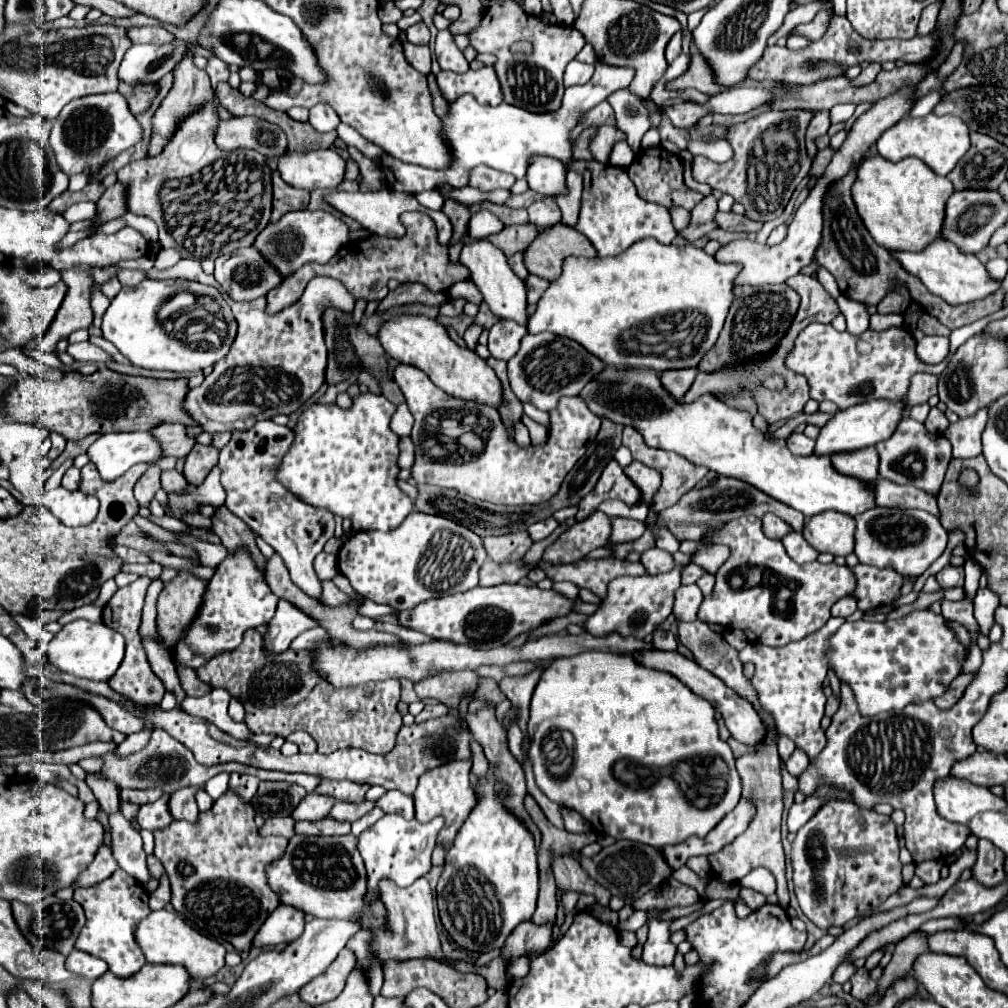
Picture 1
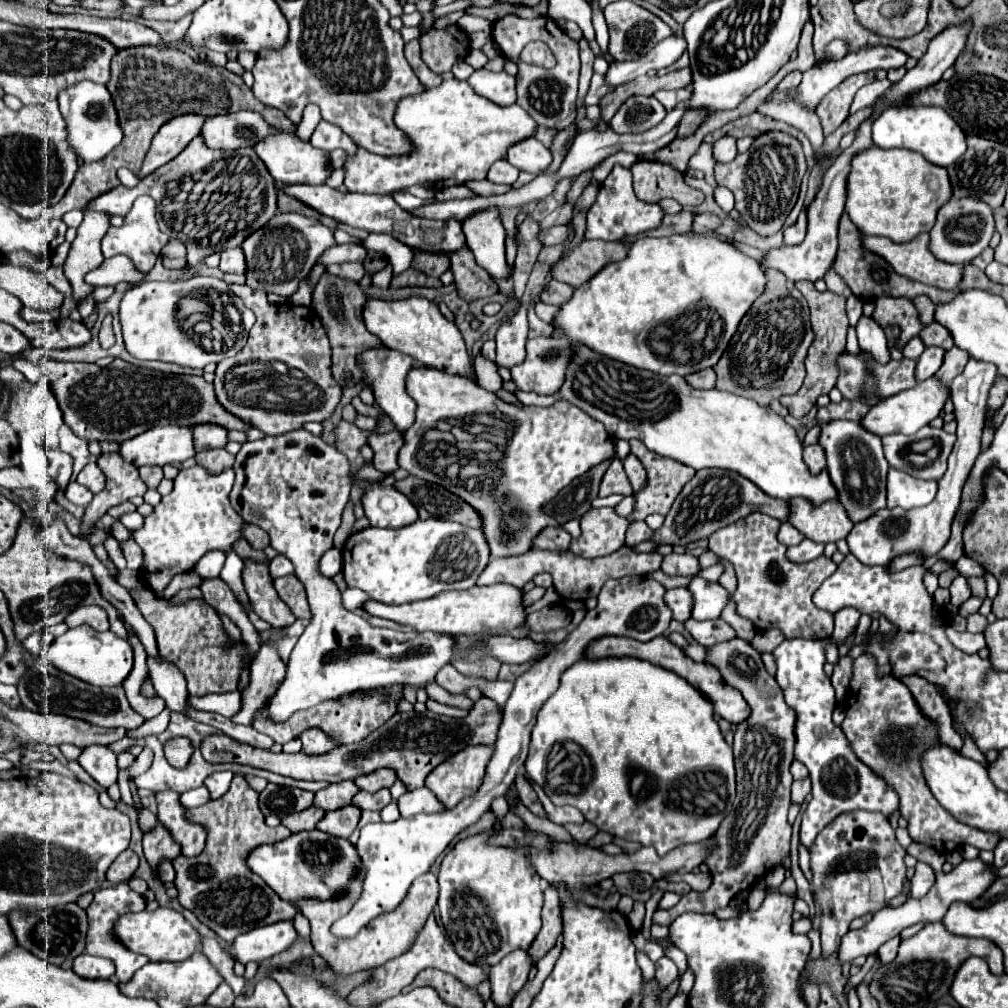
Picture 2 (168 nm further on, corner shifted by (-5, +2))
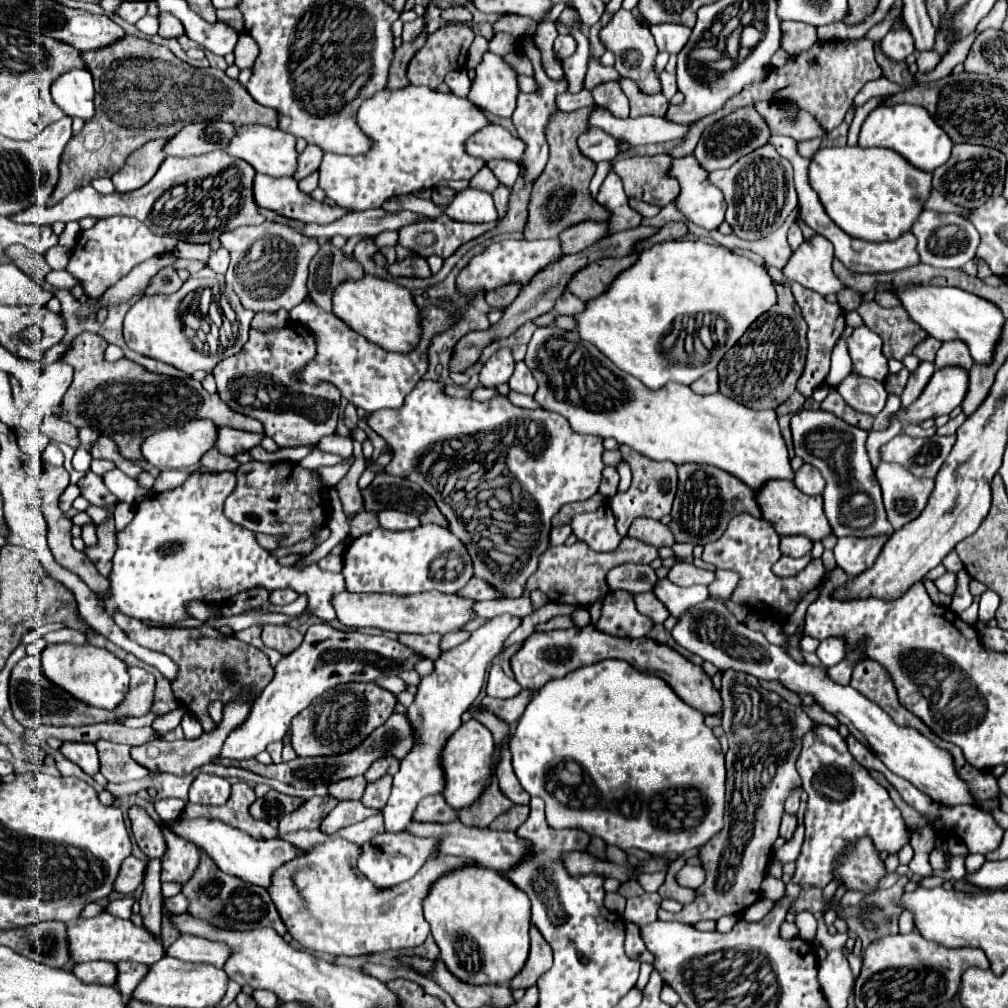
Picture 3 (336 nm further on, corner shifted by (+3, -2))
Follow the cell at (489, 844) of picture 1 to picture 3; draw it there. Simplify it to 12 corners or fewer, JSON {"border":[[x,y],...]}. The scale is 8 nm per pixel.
{"border":[[484,866],[442,876],[424,916],[466,984],[526,964],[530,900]]}

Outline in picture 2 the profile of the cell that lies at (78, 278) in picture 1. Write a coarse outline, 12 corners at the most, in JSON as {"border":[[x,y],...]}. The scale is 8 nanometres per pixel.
{"border":[[84,212],[64,262],[76,304],[92,296],[84,276],[102,264],[110,214]]}

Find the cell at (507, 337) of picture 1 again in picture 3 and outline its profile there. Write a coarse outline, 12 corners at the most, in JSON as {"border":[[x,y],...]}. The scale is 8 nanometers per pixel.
{"border":[[498,350],[480,370],[484,388],[506,384],[514,372],[512,350]]}

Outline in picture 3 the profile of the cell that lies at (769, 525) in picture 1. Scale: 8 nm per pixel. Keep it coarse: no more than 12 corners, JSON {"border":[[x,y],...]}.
{"border":[[784,536],[780,550],[786,556],[800,558],[812,550],[806,536]]}

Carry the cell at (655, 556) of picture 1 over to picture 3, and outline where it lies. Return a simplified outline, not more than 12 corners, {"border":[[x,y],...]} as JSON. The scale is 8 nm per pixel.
{"border":[[676,562],[668,578],[678,586],[712,584],[714,572]]}

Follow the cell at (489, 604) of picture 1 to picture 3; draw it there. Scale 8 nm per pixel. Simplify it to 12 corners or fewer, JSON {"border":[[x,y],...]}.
{"border":[[456,594],[332,596],[348,628],[458,632],[474,618]]}

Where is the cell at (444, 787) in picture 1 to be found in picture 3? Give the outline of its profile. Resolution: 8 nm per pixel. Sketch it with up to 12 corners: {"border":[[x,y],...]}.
{"border":[[464,722],[442,750],[456,810],[494,778],[492,732]]}

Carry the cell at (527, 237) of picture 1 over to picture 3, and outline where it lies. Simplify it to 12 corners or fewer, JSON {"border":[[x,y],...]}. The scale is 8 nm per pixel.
{"border":[[582,222],[562,232],[566,254],[582,252],[608,236],[606,222]]}

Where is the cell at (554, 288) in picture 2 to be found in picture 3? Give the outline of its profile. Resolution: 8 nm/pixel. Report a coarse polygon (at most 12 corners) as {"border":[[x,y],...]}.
{"border":[[572,292],[558,298],[554,310],[558,314],[576,316],[586,310],[586,304]]}

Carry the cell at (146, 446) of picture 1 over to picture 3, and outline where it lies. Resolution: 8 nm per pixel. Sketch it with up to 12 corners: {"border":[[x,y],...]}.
{"border":[[208,418],[166,428],[142,444],[158,470],[194,468],[216,446]]}

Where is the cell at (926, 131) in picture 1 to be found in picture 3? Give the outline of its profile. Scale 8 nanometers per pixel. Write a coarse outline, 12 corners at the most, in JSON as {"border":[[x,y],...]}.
{"border":[[912,104],[874,108],[858,144],[932,172],[952,140]]}

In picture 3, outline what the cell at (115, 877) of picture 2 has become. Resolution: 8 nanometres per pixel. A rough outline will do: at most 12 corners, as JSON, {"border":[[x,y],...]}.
{"border":[[128,856],[114,890],[134,892],[142,884],[146,860]]}

